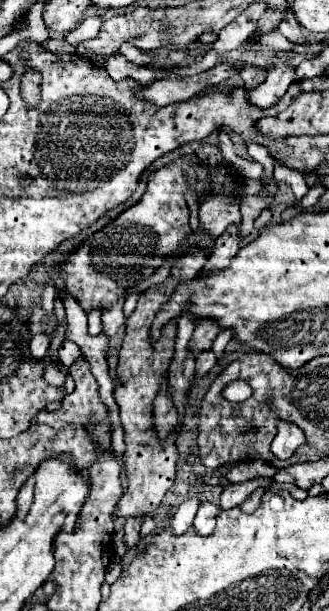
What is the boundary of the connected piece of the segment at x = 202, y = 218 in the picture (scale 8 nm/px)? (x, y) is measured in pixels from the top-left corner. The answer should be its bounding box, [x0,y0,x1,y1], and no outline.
[199,195,241,239]

